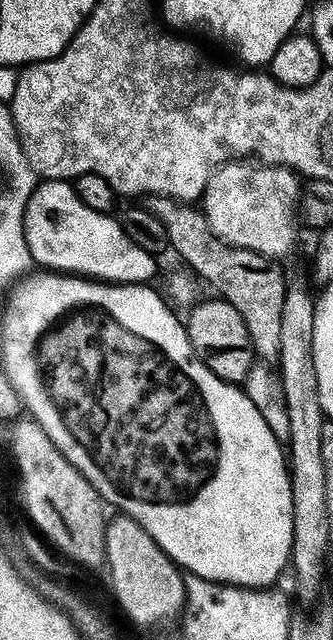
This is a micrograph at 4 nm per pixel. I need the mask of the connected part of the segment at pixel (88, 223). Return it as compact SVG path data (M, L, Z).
M43 179L35 187L24 210L24 238L28 242L31 261L46 270L112 284L146 284L154 276L155 257L149 252L135 248L132 238L128 238L121 223L113 215L84 206L84 202L80 202L76 194L73 183L64 180Z

